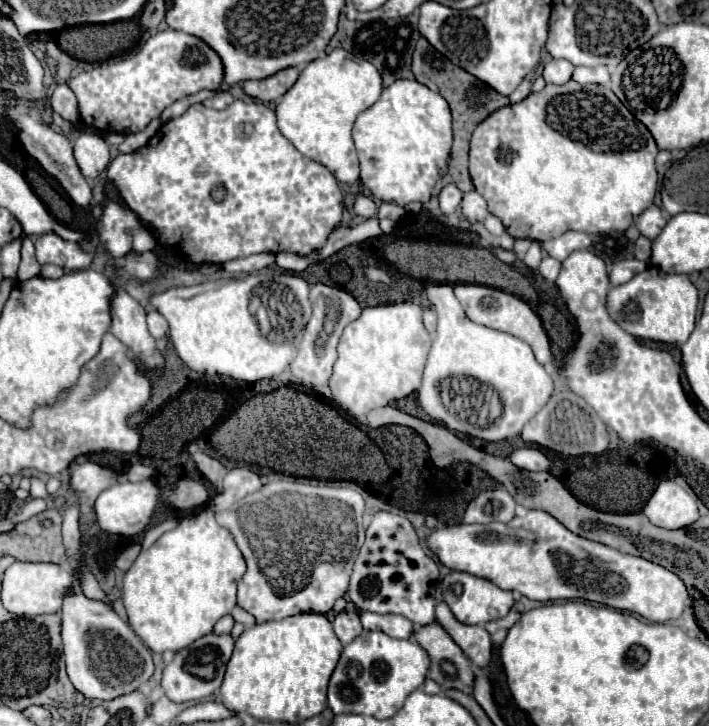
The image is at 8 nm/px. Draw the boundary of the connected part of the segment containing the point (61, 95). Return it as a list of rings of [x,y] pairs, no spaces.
[[[58,84],[52,96],[46,98],[44,104],[50,106],[52,112],[60,114],[64,120],[70,120],[72,124],[78,122],[78,102],[76,102],[74,92],[66,84]]]

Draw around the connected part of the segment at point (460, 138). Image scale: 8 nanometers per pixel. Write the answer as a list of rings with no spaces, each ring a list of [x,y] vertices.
[[[420,38],[416,44],[416,50],[412,54],[412,72],[414,78],[428,86],[430,90],[442,94],[442,98],[450,104],[452,110],[452,122],[454,122],[454,146],[452,146],[452,158],[450,158],[450,166],[448,166],[448,174],[446,180],[456,184],[462,192],[472,190],[472,182],[468,176],[468,142],[470,136],[474,132],[474,128],[492,112],[496,112],[498,108],[510,104],[506,96],[498,94],[496,90],[492,90],[488,84],[480,82],[478,78],[474,78],[472,74],[468,74],[466,70],[454,66],[446,56],[442,56],[432,44],[428,44],[426,38]]]

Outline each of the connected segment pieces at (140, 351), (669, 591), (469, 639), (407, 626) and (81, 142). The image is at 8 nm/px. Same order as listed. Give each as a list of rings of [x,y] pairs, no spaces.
[[[116,286],[112,300],[112,324],[110,332],[130,346],[146,368],[162,368],[164,358],[154,346],[154,338],[146,328],[146,310],[122,288]]]
[[[530,510],[524,518],[516,516],[508,524],[490,522],[490,524],[460,524],[450,528],[438,528],[428,536],[428,546],[438,554],[444,566],[452,570],[470,572],[474,576],[498,584],[504,590],[518,590],[522,596],[540,602],[560,600],[560,598],[588,600],[588,602],[606,604],[616,610],[628,610],[640,614],[650,622],[670,622],[680,618],[680,614],[686,608],[686,600],[690,598],[684,582],[674,572],[654,562],[648,562],[644,558],[622,554],[600,542],[576,536],[542,510]]]
[[[444,600],[436,604],[436,622],[442,624],[442,628],[462,648],[462,652],[468,656],[468,660],[474,666],[484,668],[490,662],[492,642],[484,626],[468,626],[468,624],[458,622],[452,610],[448,610],[448,604]]]
[[[360,612],[360,622],[364,630],[382,630],[392,638],[410,638],[412,622],[400,614],[376,614],[376,612]]]
[[[84,132],[74,142],[74,158],[86,178],[102,174],[110,162],[110,150],[98,132]]]

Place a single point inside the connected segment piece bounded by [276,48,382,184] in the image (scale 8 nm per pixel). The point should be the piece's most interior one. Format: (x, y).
(316, 114)

